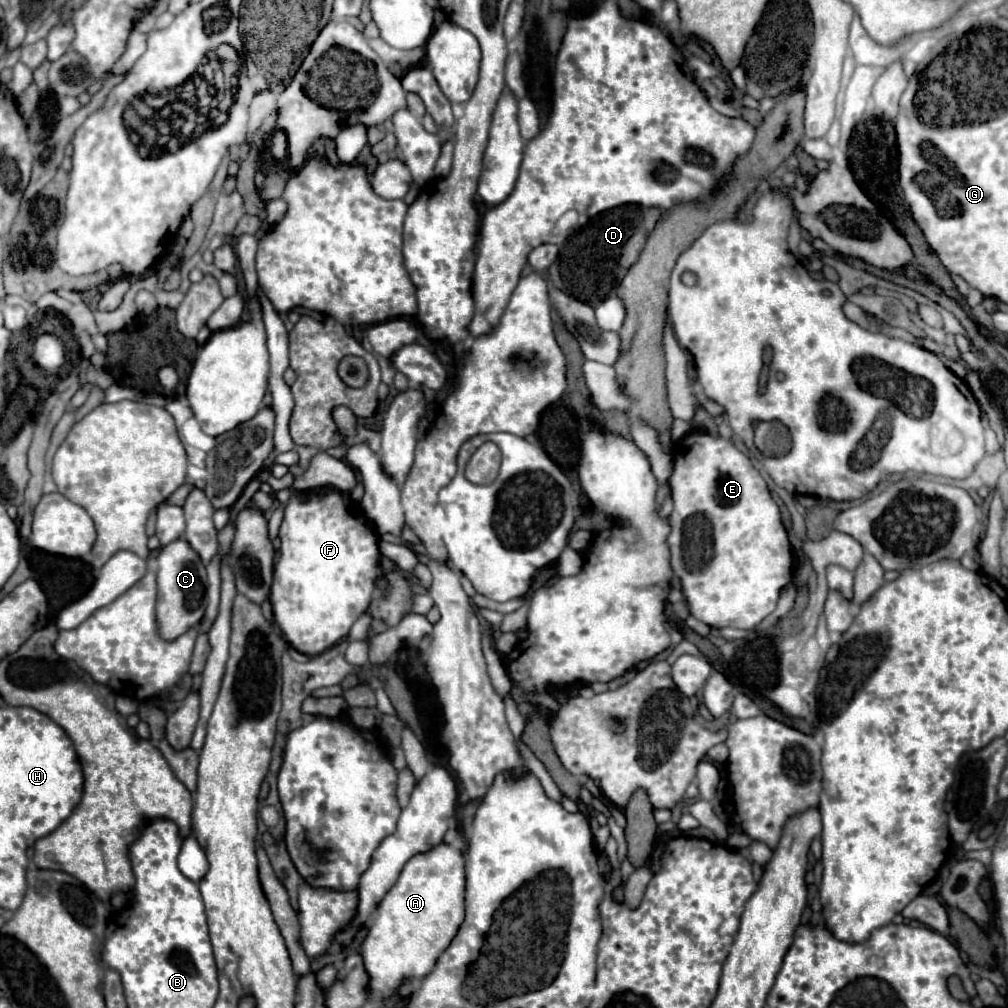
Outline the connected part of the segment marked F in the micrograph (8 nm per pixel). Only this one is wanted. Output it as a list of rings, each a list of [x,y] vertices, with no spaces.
[[[326,487],[308,491],[304,495],[304,501],[294,495],[284,503],[284,521],[280,525],[278,551],[280,557],[274,567],[274,583],[270,593],[274,621],[282,629],[290,647],[310,657],[320,655],[322,651],[340,643],[348,635],[352,623],[362,613],[366,613],[370,605],[376,579],[382,575],[378,537],[348,491]]]

